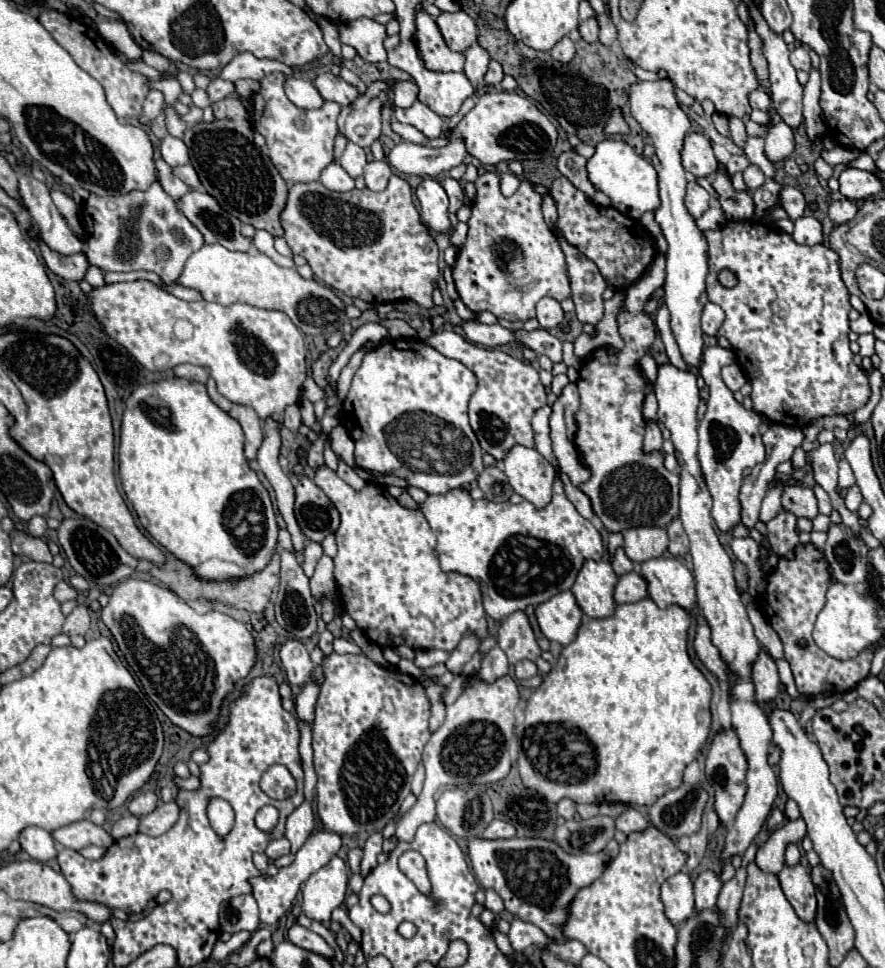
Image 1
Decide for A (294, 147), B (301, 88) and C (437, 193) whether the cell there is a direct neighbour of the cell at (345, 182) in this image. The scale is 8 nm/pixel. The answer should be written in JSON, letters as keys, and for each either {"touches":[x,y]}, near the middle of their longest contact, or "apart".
{"A":{"touches":[323,169]},"B":"apart","C":"apart"}

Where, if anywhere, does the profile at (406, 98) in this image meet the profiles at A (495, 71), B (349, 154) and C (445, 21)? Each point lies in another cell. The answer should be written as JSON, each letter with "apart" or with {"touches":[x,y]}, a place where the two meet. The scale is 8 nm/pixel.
{"A":"apart","B":"apart","C":"apart"}

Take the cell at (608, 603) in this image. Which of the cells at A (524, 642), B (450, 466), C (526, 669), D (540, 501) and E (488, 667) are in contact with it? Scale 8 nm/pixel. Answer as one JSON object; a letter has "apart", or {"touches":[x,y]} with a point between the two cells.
{"A":"apart","B":"apart","C":"apart","D":"apart","E":"apart"}

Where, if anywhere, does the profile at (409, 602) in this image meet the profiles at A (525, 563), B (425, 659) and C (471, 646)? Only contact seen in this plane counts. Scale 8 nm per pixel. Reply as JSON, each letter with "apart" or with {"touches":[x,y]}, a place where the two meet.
{"A":{"touches":[453,571]},"B":{"touches":[434,648]},"C":{"touches":[464,635]}}

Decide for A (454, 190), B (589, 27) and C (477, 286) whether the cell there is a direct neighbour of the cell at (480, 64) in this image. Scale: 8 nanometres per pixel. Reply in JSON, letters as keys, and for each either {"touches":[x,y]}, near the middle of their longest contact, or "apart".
{"A":"apart","B":"apart","C":"apart"}

